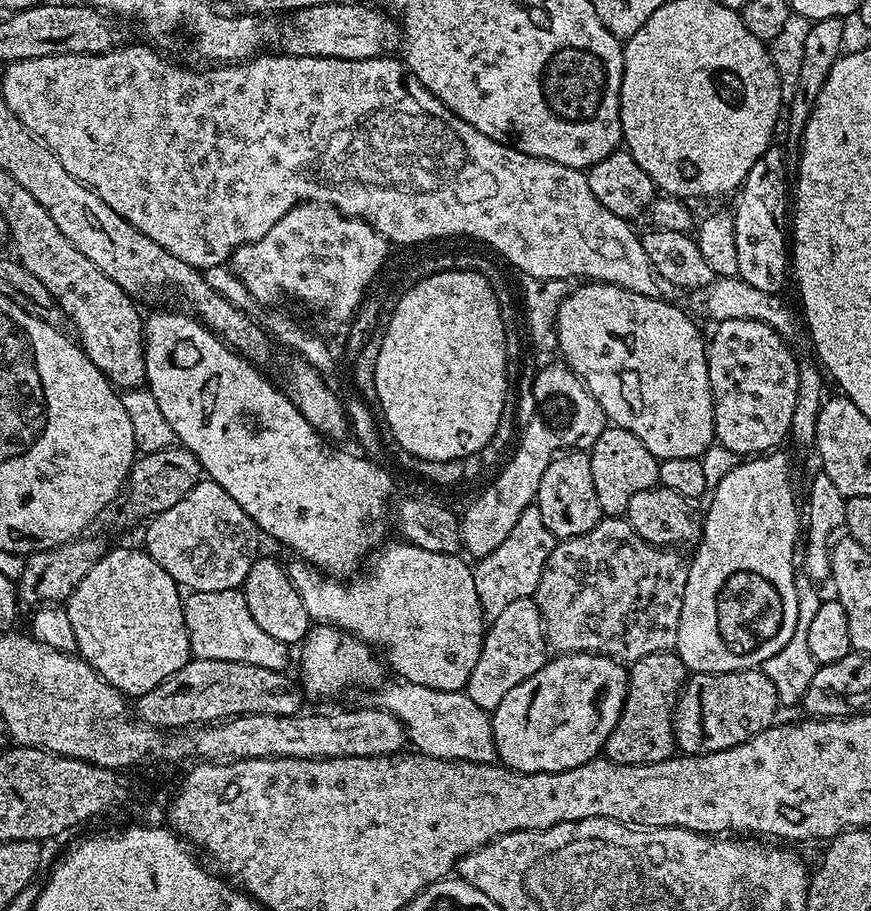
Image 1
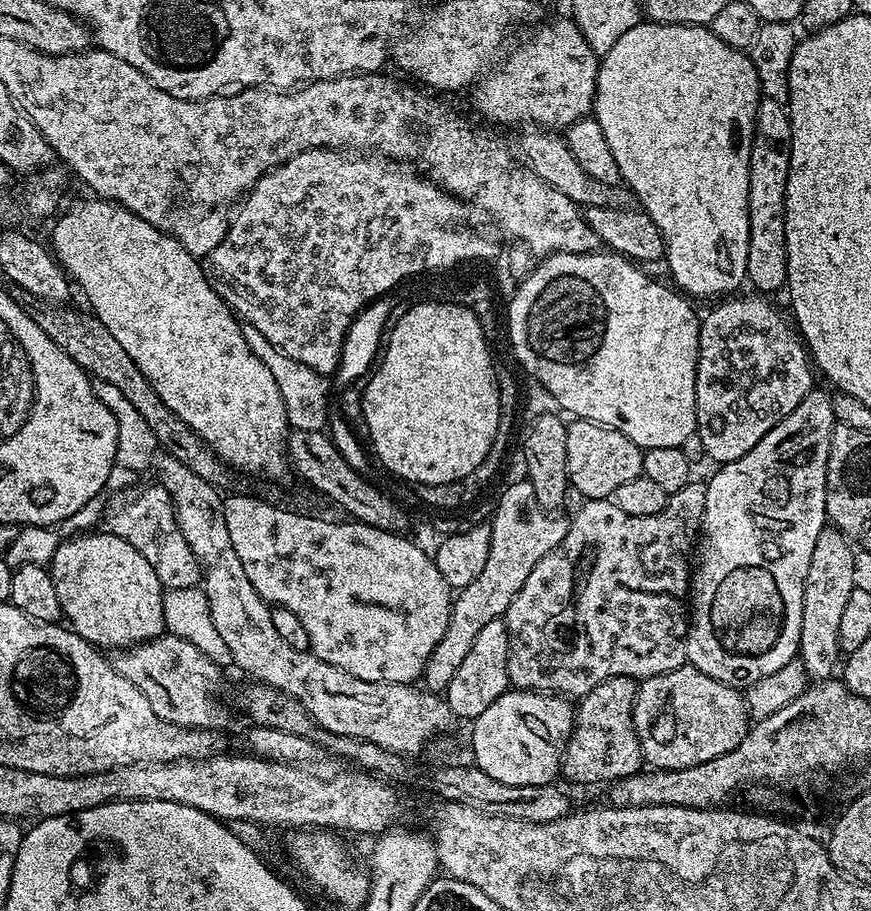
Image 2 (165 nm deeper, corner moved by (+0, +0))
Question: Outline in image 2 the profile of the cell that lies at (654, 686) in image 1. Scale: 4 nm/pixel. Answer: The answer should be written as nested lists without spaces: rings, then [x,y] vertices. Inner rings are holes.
[[[611,676],[598,686],[594,686],[594,690],[579,697],[574,708],[572,733],[564,748],[564,757],[560,760],[560,771],[563,779],[568,779],[572,784],[605,783],[604,785],[607,785],[609,782],[621,780],[641,771],[640,739],[636,733],[636,727],[632,724],[632,704],[636,701],[637,687],[637,681],[628,676]]]

